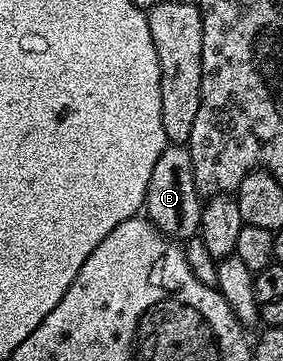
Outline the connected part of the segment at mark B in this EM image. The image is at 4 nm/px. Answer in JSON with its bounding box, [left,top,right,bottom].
[143,143,203,242]

